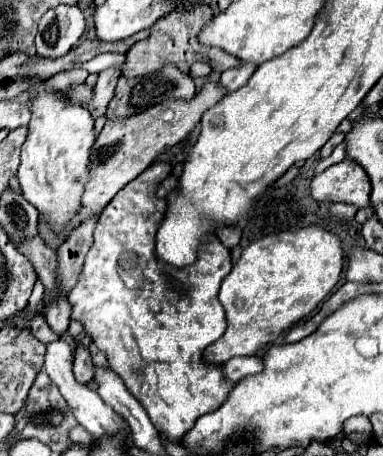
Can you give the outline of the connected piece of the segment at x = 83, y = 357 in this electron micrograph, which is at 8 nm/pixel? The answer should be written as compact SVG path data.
M76 344L76 352L74 352L74 376L80 384L86 384L92 380L94 376L94 362L92 356L88 352L88 348L84 348L82 344Z

